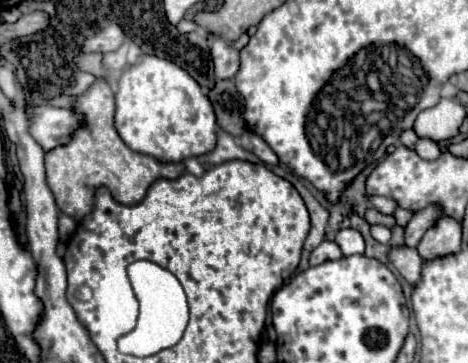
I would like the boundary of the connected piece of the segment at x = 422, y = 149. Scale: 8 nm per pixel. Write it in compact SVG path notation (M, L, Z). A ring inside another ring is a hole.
M419 138L419 140L415 142L415 152L417 152L423 160L435 160L435 158L441 154L437 142L431 140L431 138Z

